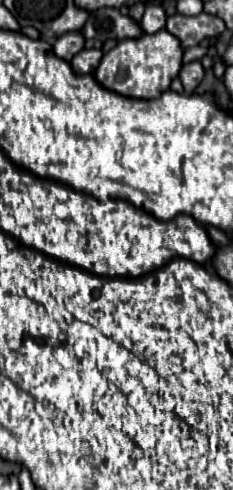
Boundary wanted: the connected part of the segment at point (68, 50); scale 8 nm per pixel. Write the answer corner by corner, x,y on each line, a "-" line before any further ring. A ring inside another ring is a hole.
68,32
54,42
54,54
66,62
70,62
72,56
82,48
84,48
84,38
80,36
80,32

